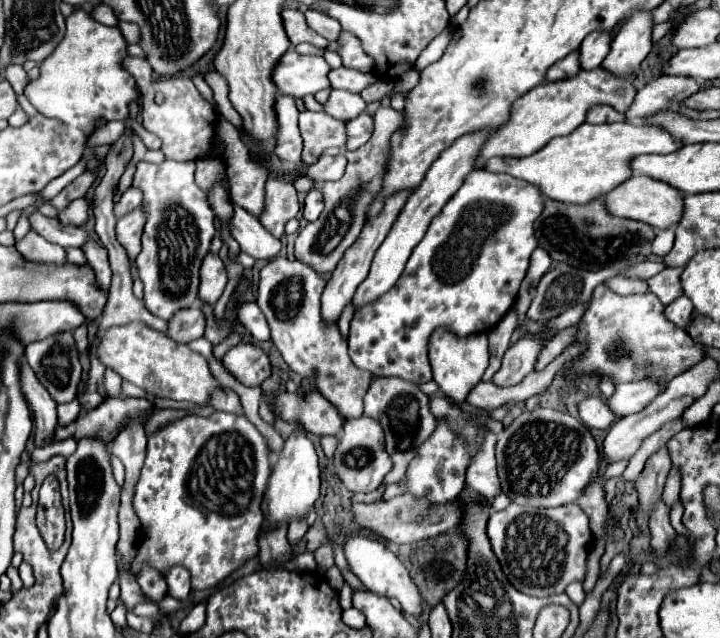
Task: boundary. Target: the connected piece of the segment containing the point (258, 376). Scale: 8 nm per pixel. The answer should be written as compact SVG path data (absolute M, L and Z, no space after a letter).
M238 343L222 357L224 369L246 387L260 387L270 377L270 361L260 347Z

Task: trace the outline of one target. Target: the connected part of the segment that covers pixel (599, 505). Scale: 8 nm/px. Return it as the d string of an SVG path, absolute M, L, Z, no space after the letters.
M626 461L622 463L614 463L614 465L610 465L600 477L596 477L586 489L584 489L584 493L576 499L576 503L584 509L584 513L590 517L590 529L592 529L592 533L598 537L598 539L602 539L602 523L604 523L604 519L606 519L606 513L608 513L608 505L606 505L606 499L604 499L604 483L608 481L608 479L612 479L612 477L620 477L622 473L624 473L624 469L626 469Z

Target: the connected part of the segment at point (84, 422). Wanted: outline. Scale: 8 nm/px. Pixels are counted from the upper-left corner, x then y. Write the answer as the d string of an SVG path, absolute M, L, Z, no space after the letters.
M106 397L90 415L78 415L76 421L62 427L58 425L58 441L66 439L66 435L74 435L74 439L84 437L100 437L104 443L112 441L118 431L122 431L122 423L134 415L134 411L154 411L156 407L148 399L134 399L134 397Z

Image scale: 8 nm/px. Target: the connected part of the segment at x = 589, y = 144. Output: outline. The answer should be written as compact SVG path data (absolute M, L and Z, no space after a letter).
M582 123L570 135L554 137L546 147L530 157L492 157L486 169L530 181L532 185L538 185L548 199L562 203L588 203L596 197L604 197L614 187L630 179L630 161L634 157L642 153L672 153L680 147L682 143L678 143L668 131L662 131L660 127L650 127L648 123Z

